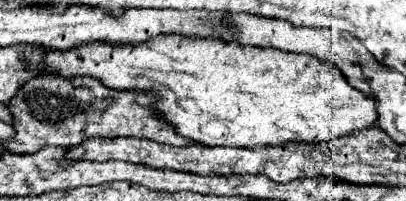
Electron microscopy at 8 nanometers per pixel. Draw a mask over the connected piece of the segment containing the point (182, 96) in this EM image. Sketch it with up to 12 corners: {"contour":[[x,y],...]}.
{"contour":[[218,39],[50,51],[226,147],[378,127],[334,63]]}

